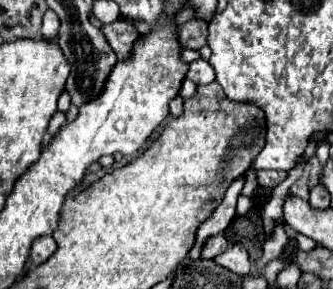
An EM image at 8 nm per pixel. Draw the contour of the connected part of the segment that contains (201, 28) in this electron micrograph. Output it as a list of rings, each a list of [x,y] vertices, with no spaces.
[[[189,20],[177,28],[179,44],[183,48],[199,50],[201,46],[207,44],[207,22],[203,20]]]

